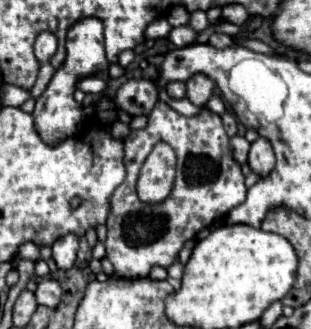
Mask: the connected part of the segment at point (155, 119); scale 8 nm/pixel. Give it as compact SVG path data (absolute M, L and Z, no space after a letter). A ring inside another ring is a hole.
M158 100L148 116L148 126L132 130L124 140L126 180L112 194L112 210L106 222L106 258L114 266L114 276L144 278L152 266L168 268L176 262L186 240L192 240L202 228L210 228L234 206L246 200L246 184L240 164L230 154L230 138L222 126L222 118L208 108L198 116L182 116L166 102ZM156 142L166 142L176 152L176 180L170 196L158 204L142 204L136 194L138 172ZM160 218L164 234L160 236Z

